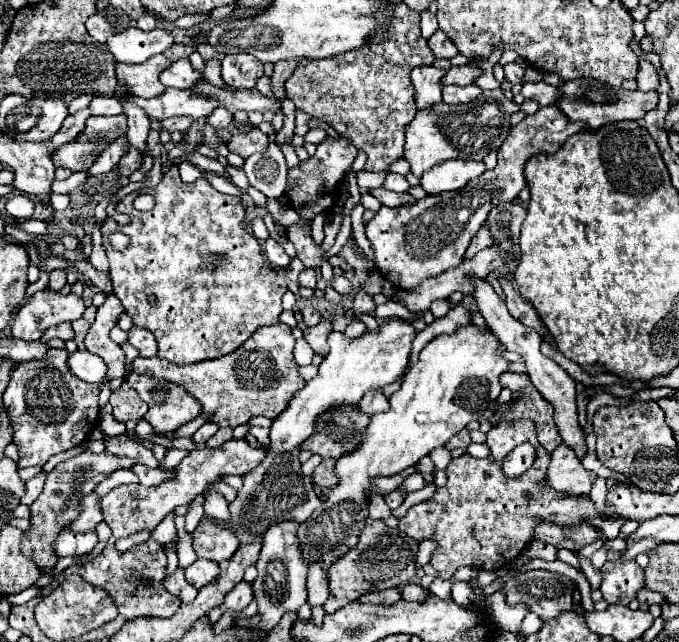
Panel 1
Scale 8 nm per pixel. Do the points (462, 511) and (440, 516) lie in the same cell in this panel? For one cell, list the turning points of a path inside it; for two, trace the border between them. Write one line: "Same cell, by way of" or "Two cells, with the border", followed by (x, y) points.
Same cell, by way of (453, 517)

